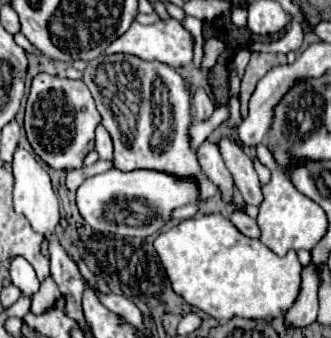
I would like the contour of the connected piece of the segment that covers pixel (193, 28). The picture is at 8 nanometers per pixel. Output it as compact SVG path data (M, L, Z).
M187 16L182 21L182 25L194 37L194 58L193 58L193 61L200 63L201 59L203 57L202 45L204 43L204 39L203 39L202 32L203 32L204 23L203 23L203 21L201 21L195 17Z

